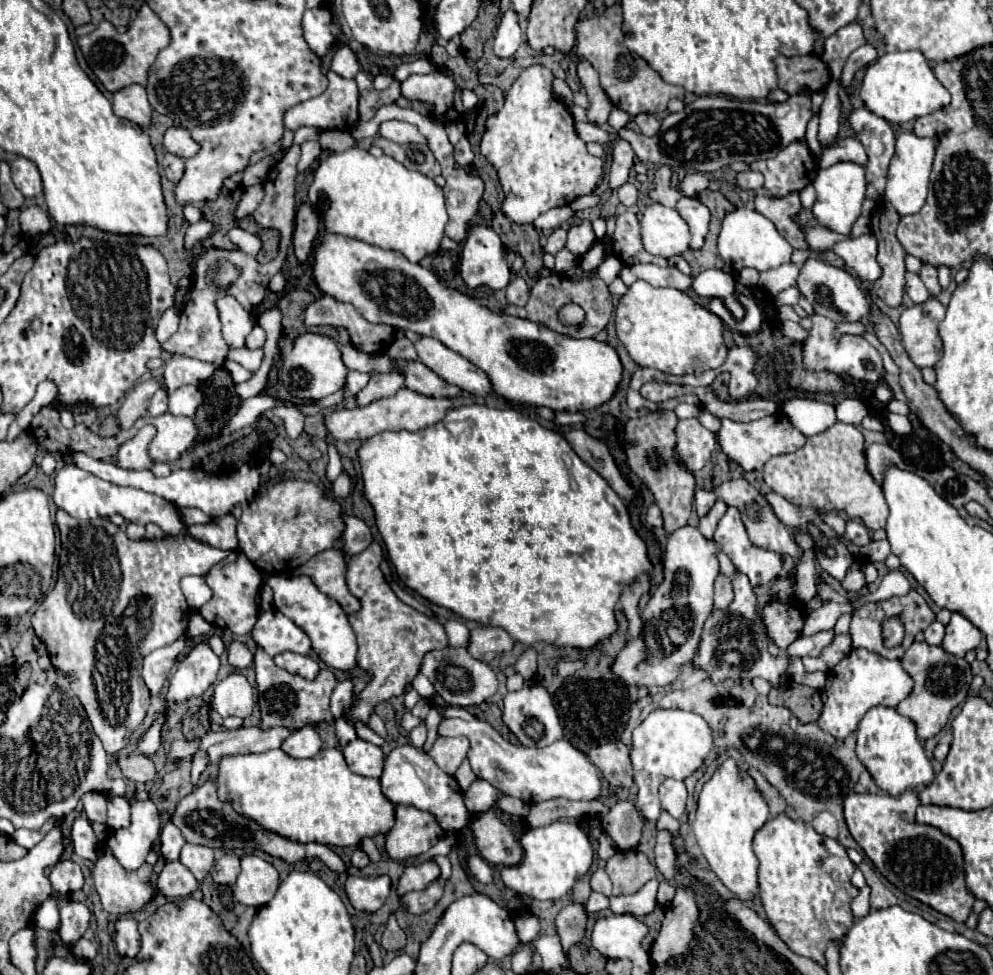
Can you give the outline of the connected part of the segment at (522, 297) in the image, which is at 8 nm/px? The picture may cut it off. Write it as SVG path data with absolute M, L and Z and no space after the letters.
M514 276L512 282L506 286L506 300L508 304L514 304L514 306L524 306L528 302L528 286L526 282L520 278L520 276Z

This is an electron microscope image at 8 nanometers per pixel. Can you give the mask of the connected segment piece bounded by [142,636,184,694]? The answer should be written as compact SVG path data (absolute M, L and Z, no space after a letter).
M184 636L178 638L172 646L166 646L166 648L160 648L160 650L154 650L152 654L148 654L144 658L144 664L142 664L142 678L148 686L148 690L152 694L158 694L166 680L168 680L168 674L176 662L176 656L184 650Z

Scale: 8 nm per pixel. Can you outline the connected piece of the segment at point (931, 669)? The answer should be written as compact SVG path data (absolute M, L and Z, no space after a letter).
M914 642L908 648L908 652L904 652L900 662L902 662L902 668L914 680L914 688L910 696L896 706L896 712L910 718L916 724L916 736L920 740L928 740L942 730L952 708L964 702L968 694L968 686L972 682L970 664L964 658L946 654L940 646L930 646L926 642Z

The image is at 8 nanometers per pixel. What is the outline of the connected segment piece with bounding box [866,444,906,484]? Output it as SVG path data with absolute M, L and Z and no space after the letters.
M872 444L866 448L866 468L876 484L880 484L880 480L884 478L884 468L888 468L888 464L906 470L906 462L890 444Z

